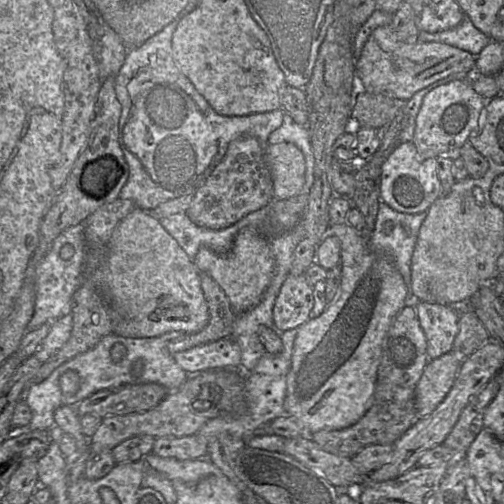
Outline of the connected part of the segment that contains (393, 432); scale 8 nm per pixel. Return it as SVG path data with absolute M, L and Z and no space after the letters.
M377 379L373 403L357 423L343 429L322 429L312 434L311 438L326 452L353 458L366 446L394 444L418 419L420 417L415 407L415 388Z

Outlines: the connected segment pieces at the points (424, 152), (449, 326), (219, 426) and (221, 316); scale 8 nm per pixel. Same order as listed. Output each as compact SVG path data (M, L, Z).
M469 78L450 80L431 89L424 96L416 118L412 142L418 157L422 160L438 156L460 157L459 150L480 125L486 102L475 92Z
M417 301L415 309L426 336L428 360L436 359L451 351L459 331L458 306Z
M298 329L284 331L281 334L284 348L279 354L264 354L258 364L246 377L247 410L240 415L220 414L208 421L196 434L213 439L222 434L229 434L243 439L249 439L263 434L265 427L275 418L284 416L284 400L287 393L287 375L292 366L292 355Z
M200 271L201 285L208 304L209 321L199 332L186 334L168 345L172 355L190 348L215 342L232 335L237 314L221 286L209 274Z

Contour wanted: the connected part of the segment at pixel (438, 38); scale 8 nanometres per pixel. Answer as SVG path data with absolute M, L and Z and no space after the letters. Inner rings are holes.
M464 16L462 21L452 29L435 33L420 31L418 34L420 42L445 43L467 51L474 57L482 51L490 40L490 36L478 30L467 16Z

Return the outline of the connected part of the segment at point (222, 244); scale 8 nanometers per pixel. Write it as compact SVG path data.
M174 217L161 219L162 226L176 239L179 245L194 259L201 247L207 247L218 254L228 252L234 242L238 232L234 235L220 236L213 229L202 229L202 227L192 224L191 220L176 220Z

